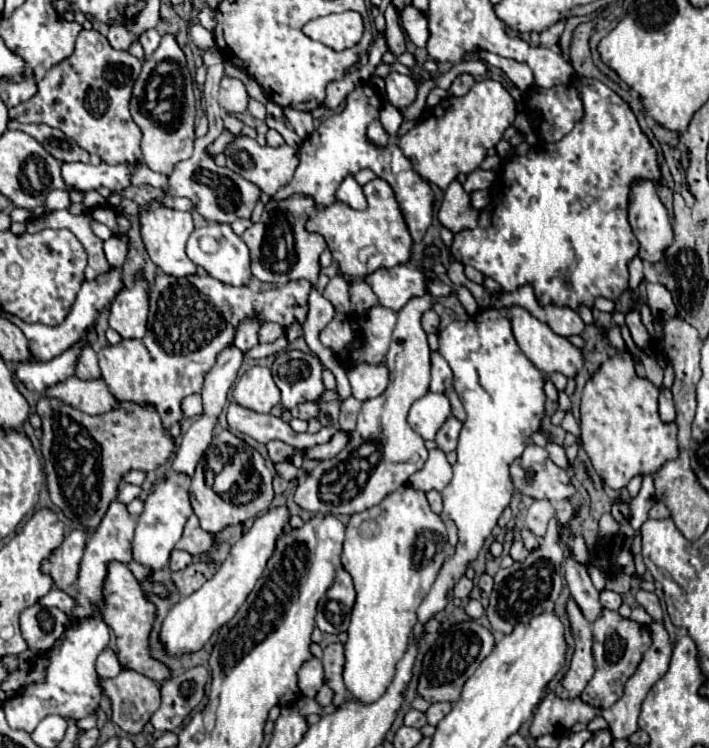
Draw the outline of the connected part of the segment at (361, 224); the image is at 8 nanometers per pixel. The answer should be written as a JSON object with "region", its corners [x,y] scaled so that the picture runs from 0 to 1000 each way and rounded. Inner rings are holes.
{"region":[[[526,239],[518,247],[512,247],[512,258],[518,261],[518,279],[501,282],[492,274],[472,269],[470,274],[450,282],[444,290],[436,293],[433,306],[444,309],[458,317],[470,346],[475,346],[484,368],[498,368],[504,373],[526,365],[535,357],[557,357],[577,349],[580,341],[580,314],[571,301],[571,293],[566,287],[563,271],[554,261],[554,253],[540,239]],[[526,328],[532,333],[529,341],[518,346],[518,352],[506,349],[506,336],[512,330]]]}

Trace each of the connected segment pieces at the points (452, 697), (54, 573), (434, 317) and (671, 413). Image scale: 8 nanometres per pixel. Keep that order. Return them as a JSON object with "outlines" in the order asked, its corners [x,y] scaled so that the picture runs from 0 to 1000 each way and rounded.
{"outlines":[[[[670,828],[642,833],[639,838],[625,844],[611,860],[611,865],[599,873],[591,913],[588,913],[588,926],[605,940],[616,940],[616,937],[642,940],[650,929],[656,910],[670,900],[676,886],[693,873],[695,862],[698,862],[695,846]]],[[[106,707],[94,713],[89,726],[58,753],[58,763],[72,769],[75,779],[89,790],[109,777],[120,721],[123,721],[123,713],[117,707]]],[[[611,413],[599,416],[597,418],[597,440],[599,440],[599,445],[616,445],[616,437],[619,437],[619,421]]],[[[935,520],[932,531],[929,531],[929,557],[932,557],[935,566],[952,563],[952,541],[949,541],[946,523],[941,523],[941,520]]]]}

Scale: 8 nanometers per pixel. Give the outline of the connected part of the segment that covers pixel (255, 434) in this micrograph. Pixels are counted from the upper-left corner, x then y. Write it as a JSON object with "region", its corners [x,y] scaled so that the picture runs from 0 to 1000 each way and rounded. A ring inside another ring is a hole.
{"region":[[[323,539],[320,544],[320,566],[326,574],[340,576],[346,582],[354,582],[357,587],[368,592],[379,592],[385,587],[394,587],[410,598],[419,600],[436,600],[450,592],[461,592],[467,582],[475,576],[472,571],[456,571],[450,579],[416,579],[402,563],[385,555],[360,552],[354,547],[346,547],[334,539]]]}

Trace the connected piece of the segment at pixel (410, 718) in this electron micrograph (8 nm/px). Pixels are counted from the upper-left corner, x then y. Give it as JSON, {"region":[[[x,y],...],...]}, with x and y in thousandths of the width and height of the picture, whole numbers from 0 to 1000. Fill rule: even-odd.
{"region":[[[577,948],[568,959],[568,969],[577,969],[577,972],[585,972],[585,975],[594,975],[597,969],[602,969],[599,964],[599,956],[594,951],[585,951],[585,948]]]}

